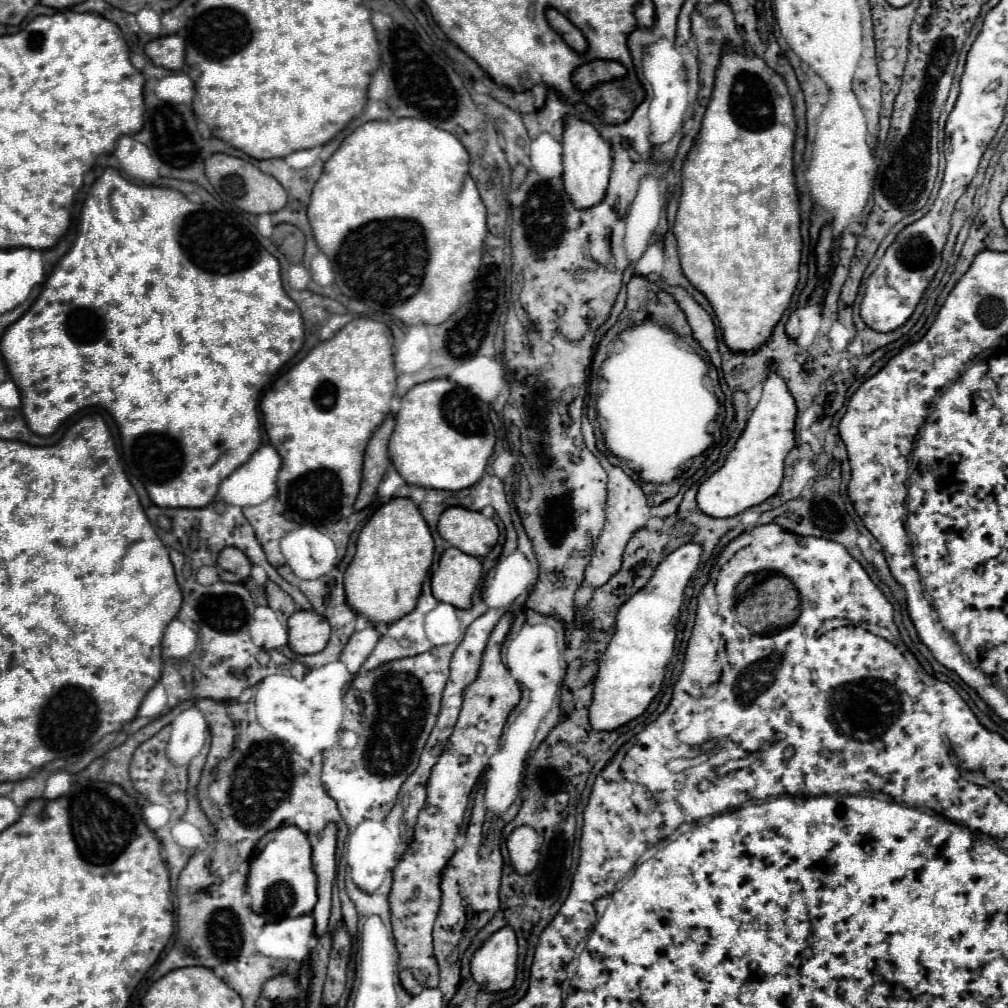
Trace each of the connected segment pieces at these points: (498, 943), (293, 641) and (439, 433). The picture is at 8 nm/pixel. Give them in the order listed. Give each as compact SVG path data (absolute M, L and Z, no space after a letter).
M513 928L495 932L471 958L471 974L483 992L513 988L517 974L517 938Z
M299 610L289 618L289 648L299 654L317 654L329 642L329 622L313 610Z
M435 378L413 386L404 396L396 395L389 408L398 411L393 416L396 424L389 440L389 458L407 484L435 490L463 490L481 480L495 446L493 424L489 424L489 406L485 402L447 378Z

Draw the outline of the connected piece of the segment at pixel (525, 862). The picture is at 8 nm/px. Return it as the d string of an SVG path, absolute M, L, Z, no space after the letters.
M529 826L515 828L507 840L507 848L511 864L521 876L527 876L529 872L535 870L539 860L539 836L533 828Z

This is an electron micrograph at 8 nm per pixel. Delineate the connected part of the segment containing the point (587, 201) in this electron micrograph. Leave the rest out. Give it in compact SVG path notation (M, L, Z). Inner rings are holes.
M567 116L565 120L565 132L563 132L563 184L565 192L569 194L575 208L585 210L593 208L593 204L599 204L609 186L611 176L611 146L599 136L599 132L589 124L581 122L573 116Z

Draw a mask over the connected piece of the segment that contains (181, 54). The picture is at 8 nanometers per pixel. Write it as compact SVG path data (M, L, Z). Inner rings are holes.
M177 34L155 38L147 42L145 54L153 60L155 66L161 66L167 70L181 70L185 60L185 42Z

